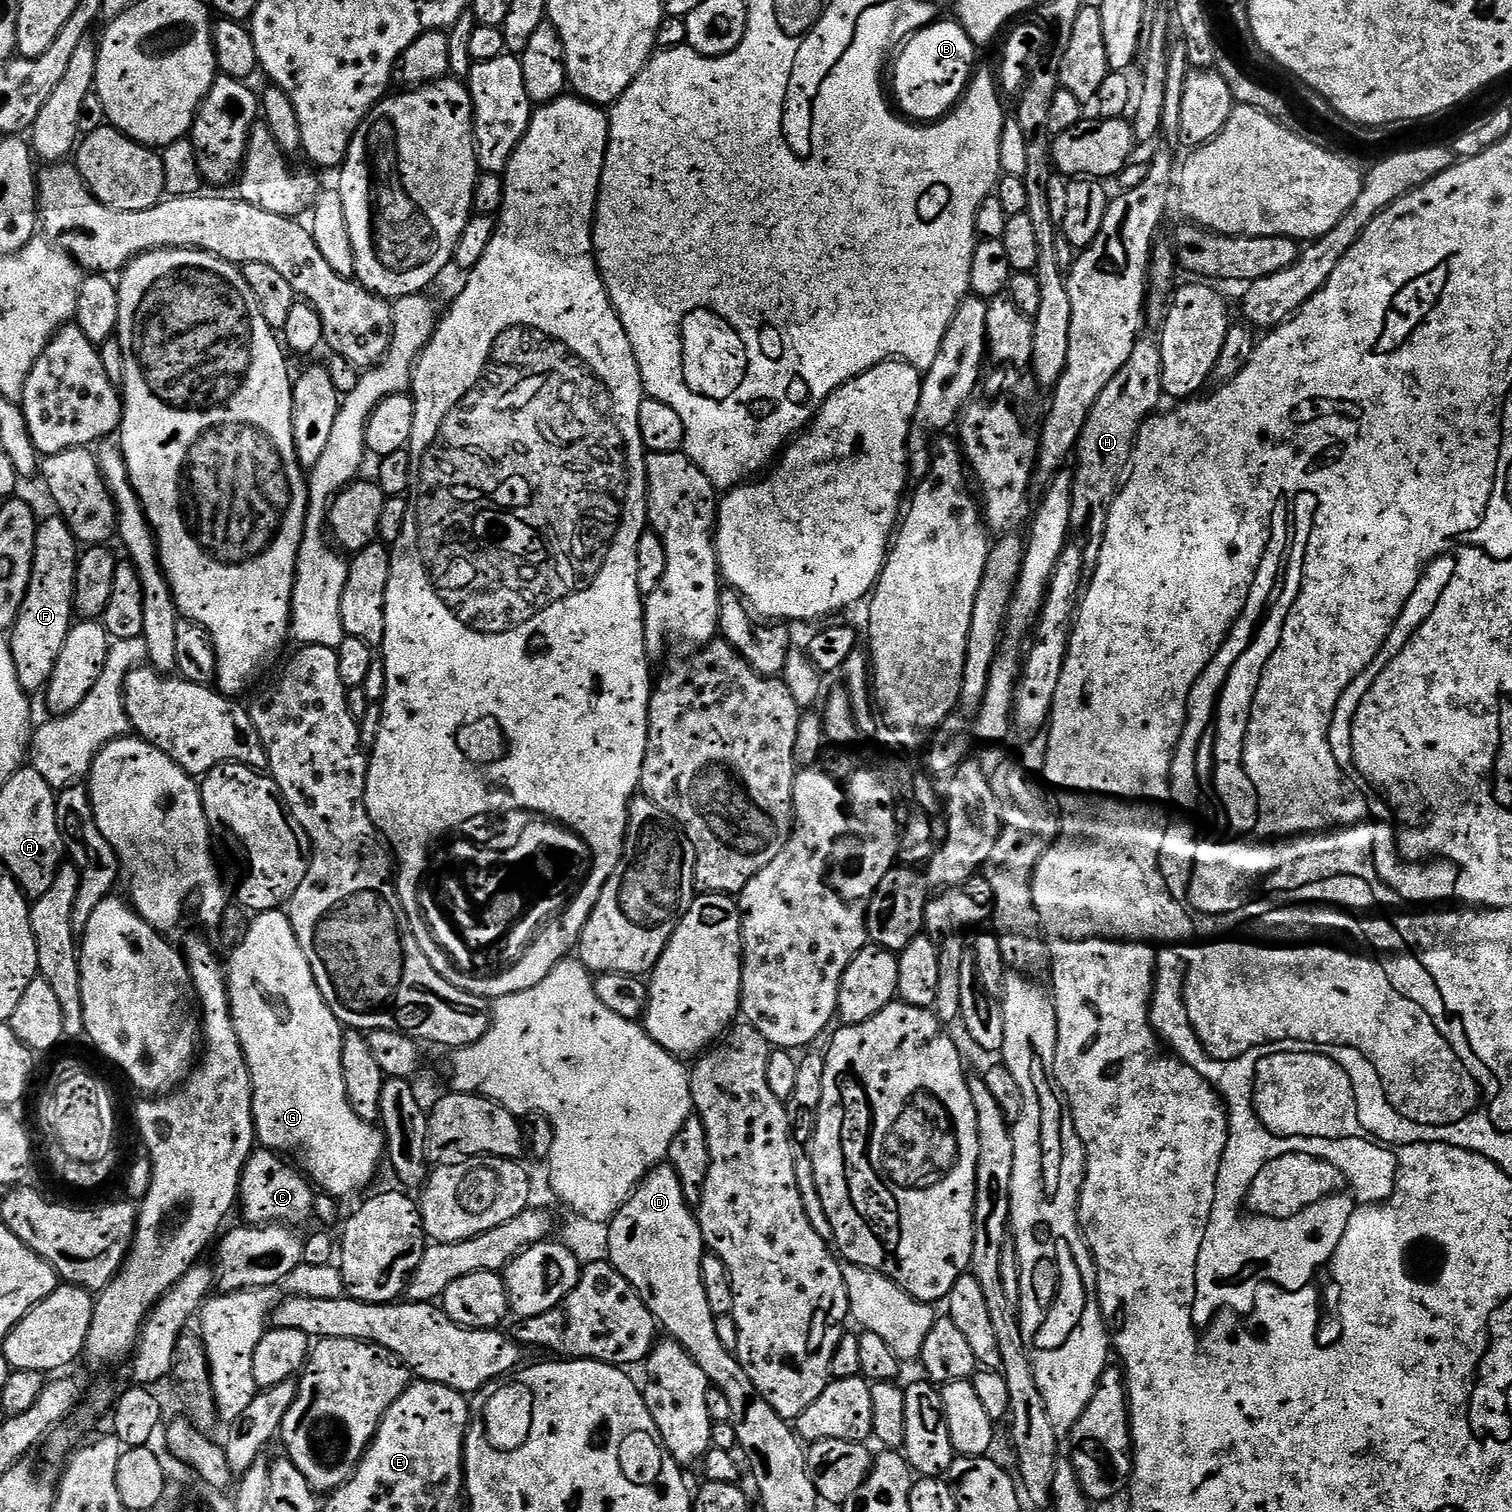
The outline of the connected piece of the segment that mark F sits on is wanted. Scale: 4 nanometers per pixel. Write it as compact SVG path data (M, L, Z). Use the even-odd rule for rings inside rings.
M52 514L49 520L41 519L36 525L30 582L10 629L14 670L26 693L40 694L47 689L50 674L54 674L54 662L58 662L58 654L62 654L62 642L66 642L66 634L73 626L77 559L78 541L66 521L56 514Z

